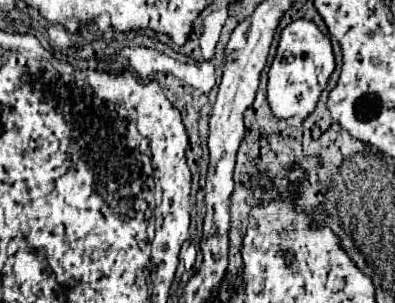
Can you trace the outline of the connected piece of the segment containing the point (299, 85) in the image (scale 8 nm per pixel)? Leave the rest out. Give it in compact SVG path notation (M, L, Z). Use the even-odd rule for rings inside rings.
M308 19L292 21L280 33L278 53L276 53L276 59L268 73L268 103L272 107L272 113L278 119L310 115L314 111L314 107L320 99L320 93L324 91L334 67L336 67L336 63L334 63L330 37L324 35L314 21L308 21Z

